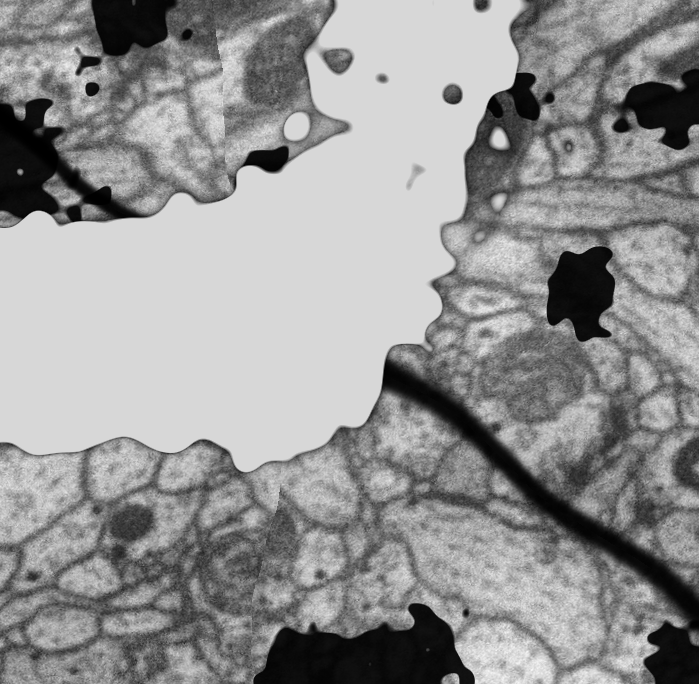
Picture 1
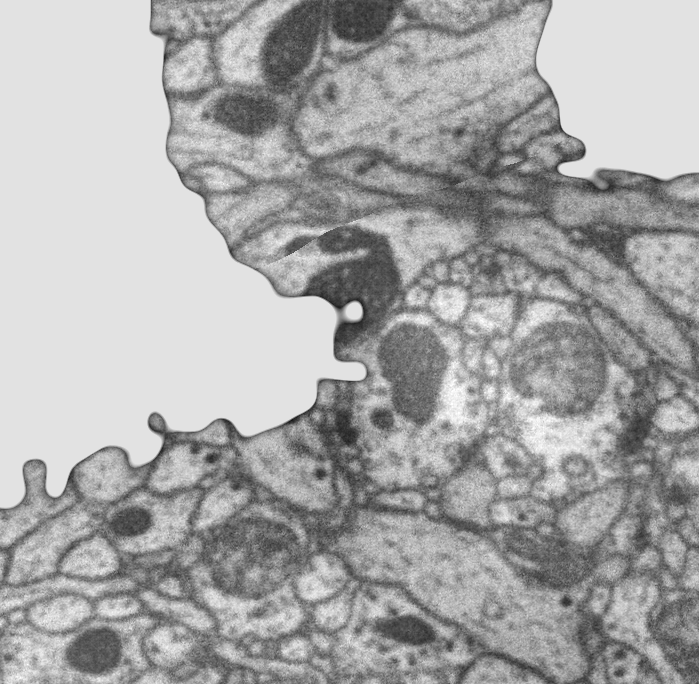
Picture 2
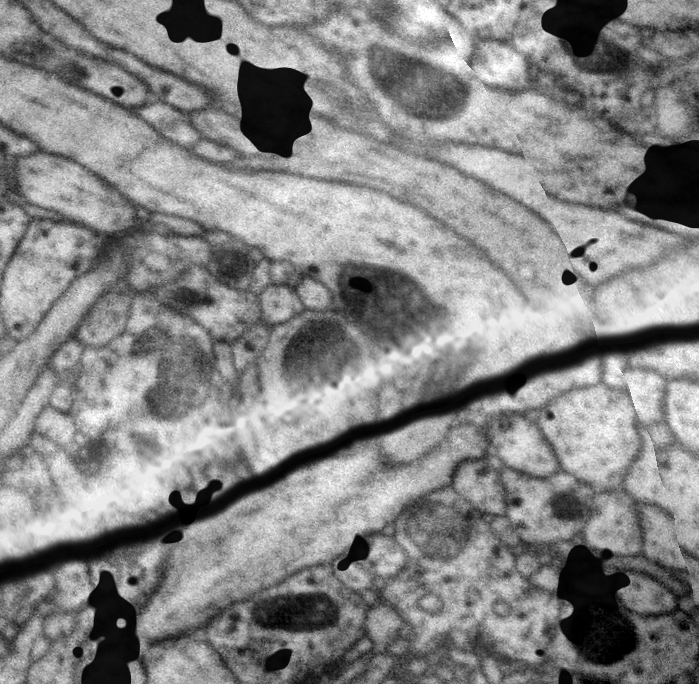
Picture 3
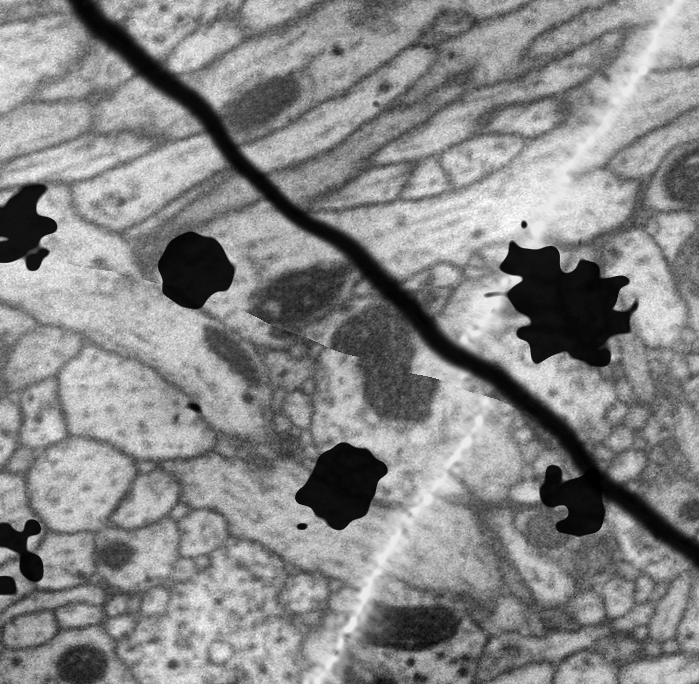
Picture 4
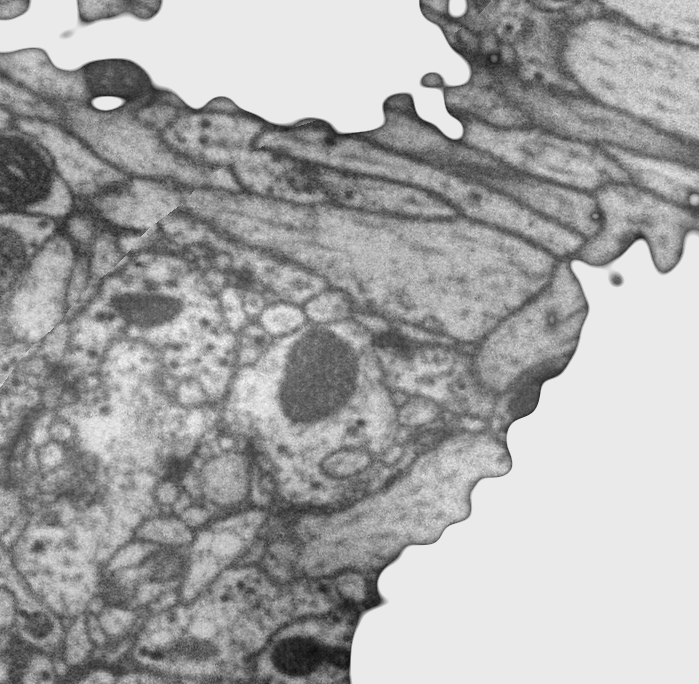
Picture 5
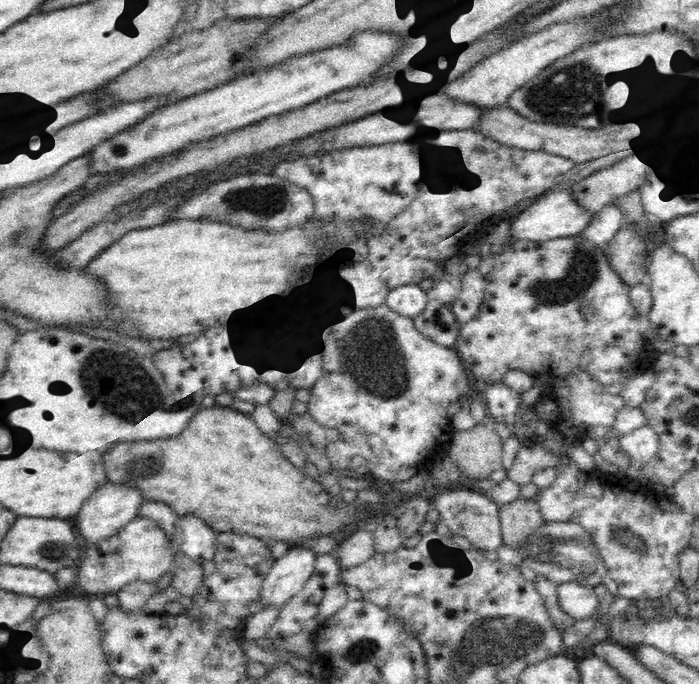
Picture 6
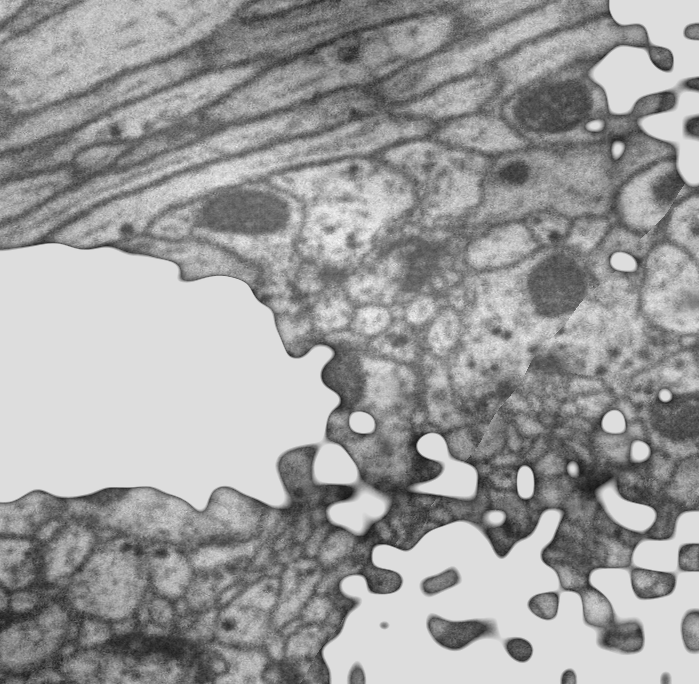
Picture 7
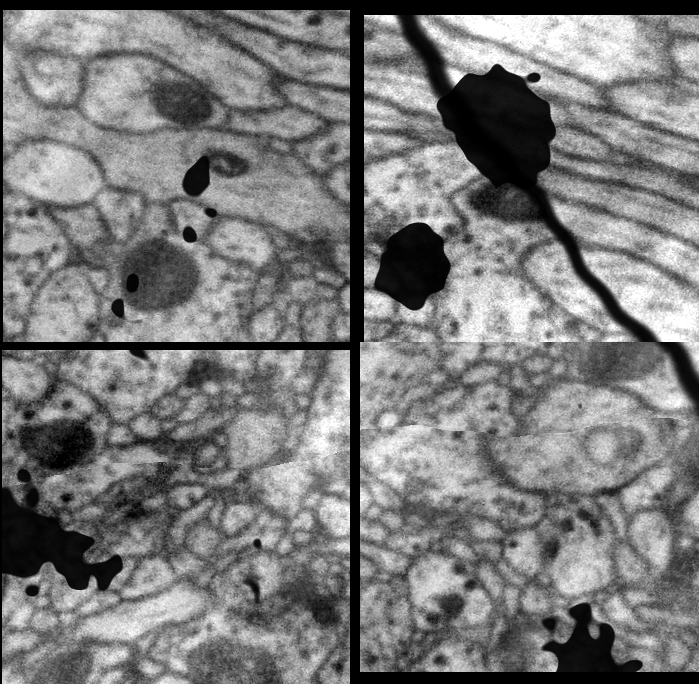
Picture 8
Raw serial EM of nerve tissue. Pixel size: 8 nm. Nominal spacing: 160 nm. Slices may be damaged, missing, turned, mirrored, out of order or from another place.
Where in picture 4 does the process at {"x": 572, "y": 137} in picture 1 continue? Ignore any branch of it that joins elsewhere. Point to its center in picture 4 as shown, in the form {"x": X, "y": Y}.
{"x": 472, "y": 160}

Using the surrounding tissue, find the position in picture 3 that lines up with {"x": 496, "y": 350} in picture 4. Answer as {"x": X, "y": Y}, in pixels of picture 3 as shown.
{"x": 181, "y": 340}

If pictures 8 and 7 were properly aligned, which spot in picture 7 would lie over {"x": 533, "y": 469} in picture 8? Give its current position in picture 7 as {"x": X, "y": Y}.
{"x": 165, "y": 507}

